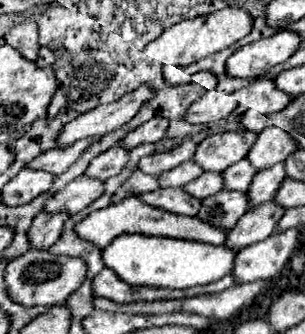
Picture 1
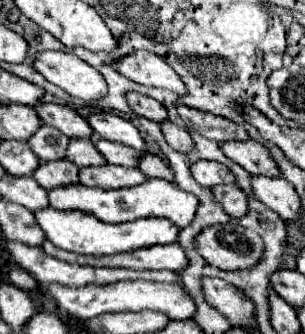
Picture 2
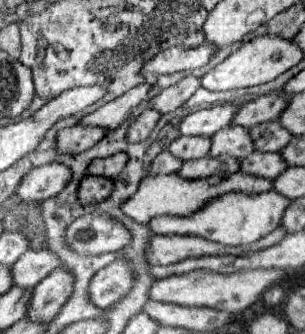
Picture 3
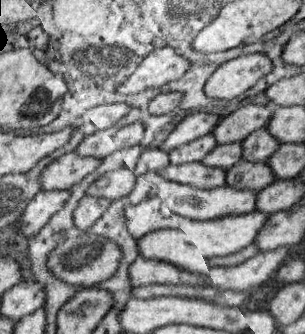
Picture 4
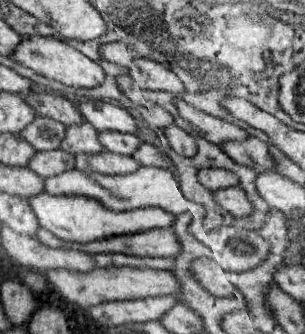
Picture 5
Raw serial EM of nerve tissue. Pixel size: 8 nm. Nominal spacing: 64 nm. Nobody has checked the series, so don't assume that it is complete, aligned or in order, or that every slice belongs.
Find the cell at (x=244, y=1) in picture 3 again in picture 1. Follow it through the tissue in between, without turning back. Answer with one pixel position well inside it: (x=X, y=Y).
(x=185, y=44)

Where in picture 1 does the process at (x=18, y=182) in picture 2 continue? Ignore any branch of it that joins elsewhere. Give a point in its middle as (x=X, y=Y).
(x=260, y=224)

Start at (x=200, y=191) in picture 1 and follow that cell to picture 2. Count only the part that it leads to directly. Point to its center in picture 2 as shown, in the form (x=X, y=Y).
(x=80, y=153)

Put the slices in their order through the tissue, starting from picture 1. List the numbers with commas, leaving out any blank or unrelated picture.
1, 4, 2, 5, 3

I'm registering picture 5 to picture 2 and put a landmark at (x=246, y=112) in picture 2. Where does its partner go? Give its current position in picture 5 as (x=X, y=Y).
(x=256, y=119)

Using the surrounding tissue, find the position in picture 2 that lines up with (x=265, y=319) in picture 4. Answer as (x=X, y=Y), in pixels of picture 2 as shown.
(x=41, y=322)

